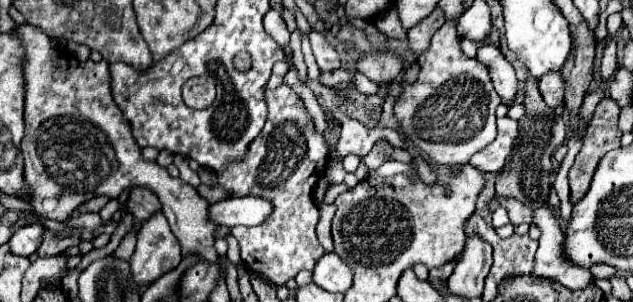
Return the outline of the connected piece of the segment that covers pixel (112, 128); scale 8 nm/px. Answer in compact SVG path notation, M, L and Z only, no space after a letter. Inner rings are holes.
M26 23L16 27L16 31L28 53L22 65L26 79L26 133L22 153L24 179L32 189L28 201L34 209L44 219L64 223L78 205L92 197L108 195L112 199L126 187L146 187L158 195L162 213L182 247L182 257L194 255L200 261L216 263L214 233L218 225L208 219L208 201L204 201L192 185L170 177L168 171L154 161L142 159L130 125L112 99L108 63L82 63L70 53L56 57L50 37L34 25Z

